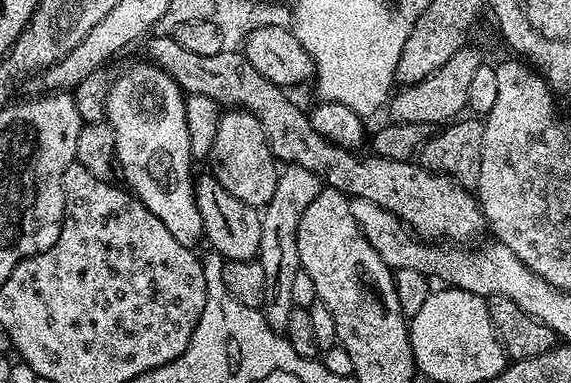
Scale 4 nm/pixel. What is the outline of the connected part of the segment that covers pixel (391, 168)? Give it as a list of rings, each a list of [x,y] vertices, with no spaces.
[[[173,36],[151,37],[146,44],[145,57],[168,72],[187,95],[208,96],[218,102],[219,107],[246,110],[256,116],[279,163],[300,166],[316,175],[329,189],[339,190],[350,198],[363,198],[372,200],[372,204],[380,204],[380,208],[392,212],[423,239],[470,244],[481,239],[482,233],[487,233],[482,207],[467,187],[444,174],[425,170],[417,161],[401,162],[377,156],[361,158],[361,153],[332,144],[320,136],[316,128],[312,128],[309,113],[305,109],[302,111],[286,95],[289,93],[283,87],[272,84],[272,80],[260,76],[260,72],[252,68],[245,53],[238,51],[237,54],[233,48],[227,48],[216,52],[216,56],[200,56],[186,50]]]

